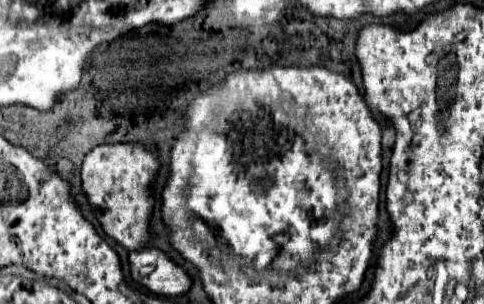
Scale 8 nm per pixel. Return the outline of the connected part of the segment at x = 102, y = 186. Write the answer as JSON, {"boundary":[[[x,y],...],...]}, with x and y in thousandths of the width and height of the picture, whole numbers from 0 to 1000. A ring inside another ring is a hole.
{"boundary":[[[217,474],[192,487],[167,546],[167,625],[184,671],[205,691],[205,737],[221,776],[258,809],[287,822],[308,796],[304,717],[316,691],[308,612],[329,553],[324,513],[283,474]]]}

